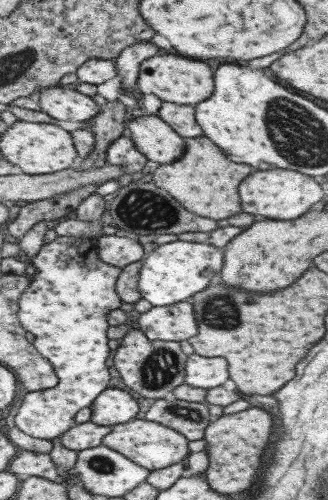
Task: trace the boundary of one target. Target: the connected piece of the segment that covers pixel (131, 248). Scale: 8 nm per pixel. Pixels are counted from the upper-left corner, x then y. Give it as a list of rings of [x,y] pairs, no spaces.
[[[129,234],[103,235],[96,244],[97,256],[101,262],[123,268],[137,260],[142,260],[145,255],[137,238]]]

